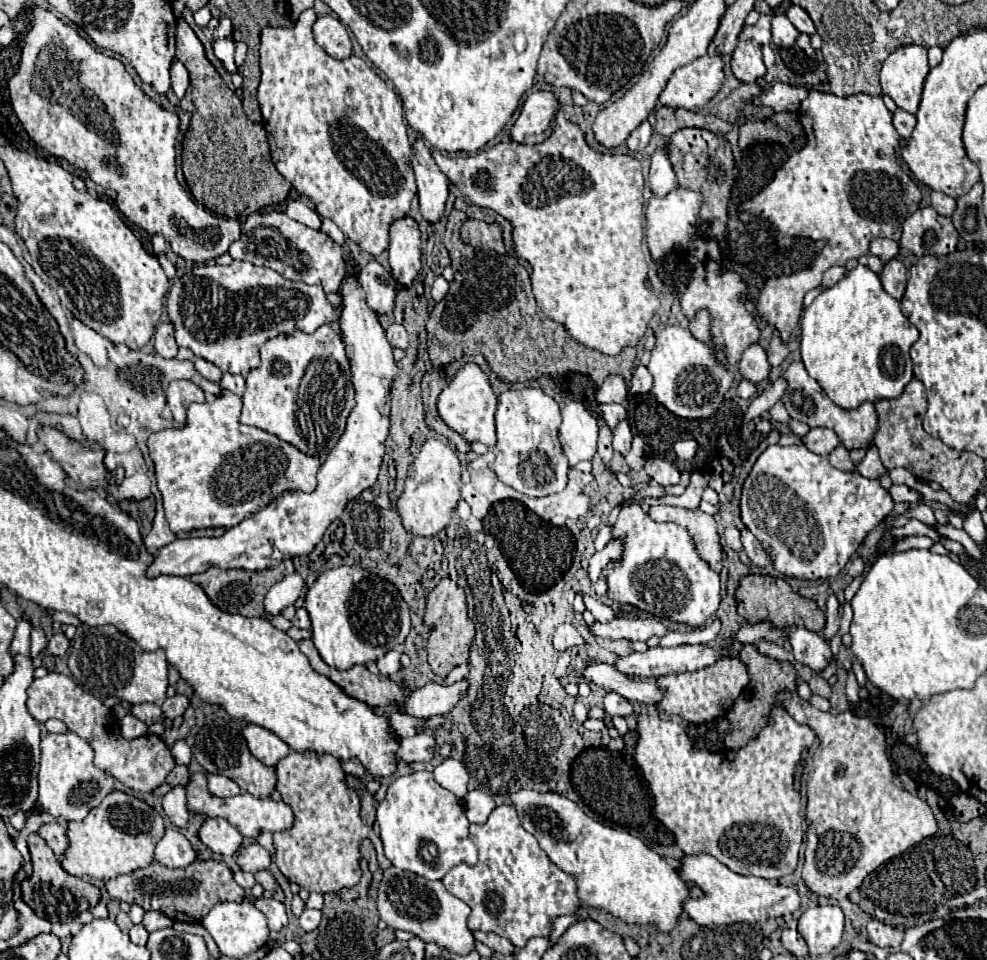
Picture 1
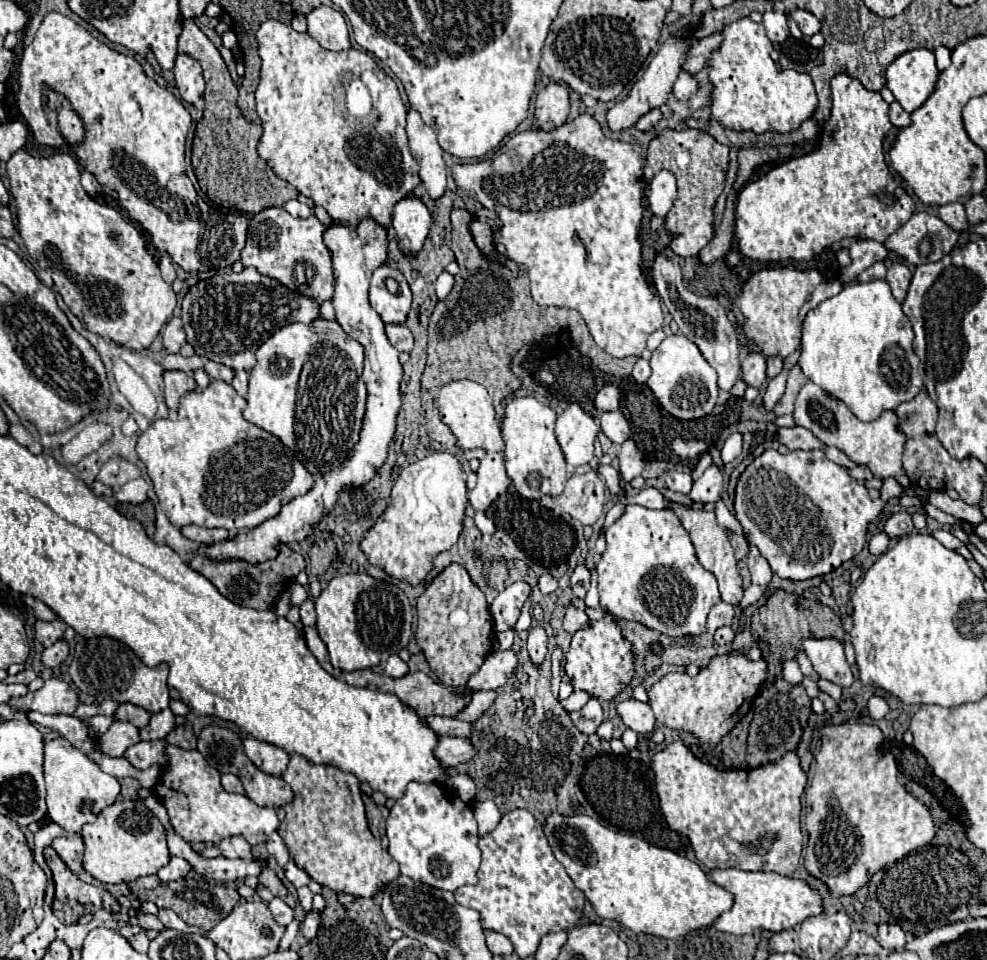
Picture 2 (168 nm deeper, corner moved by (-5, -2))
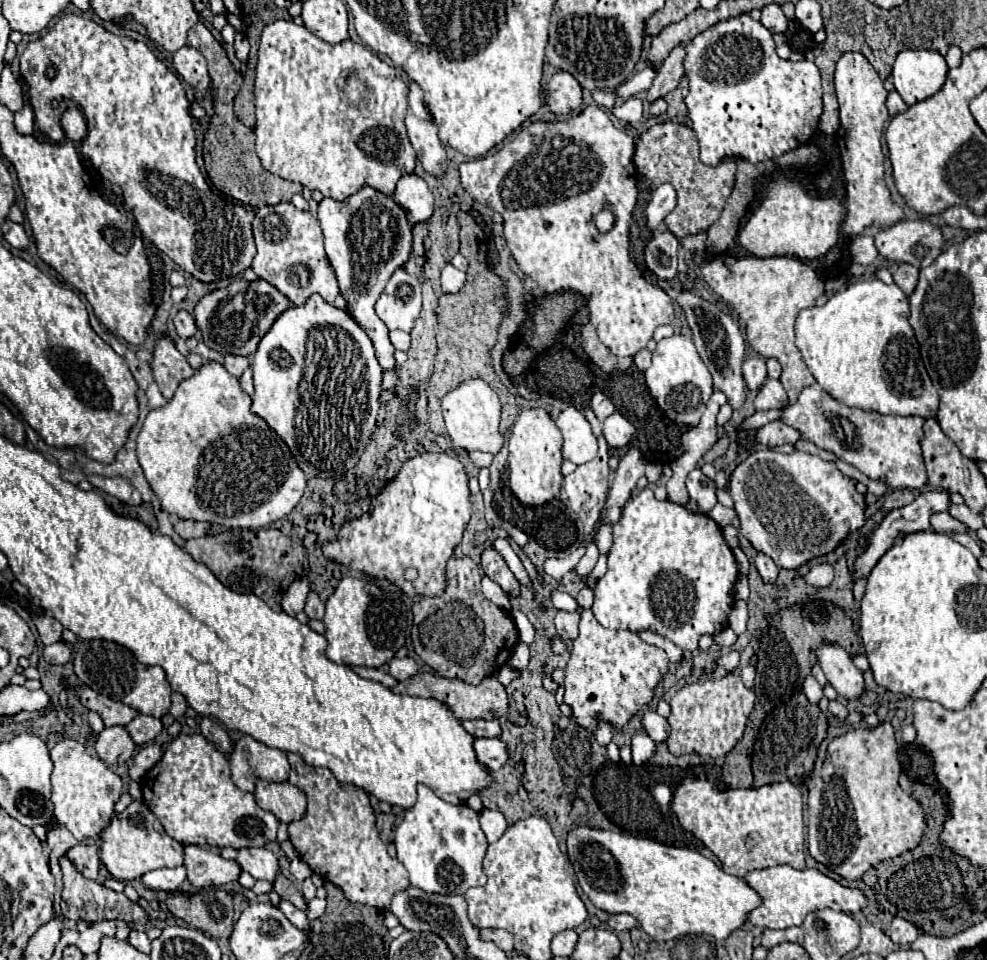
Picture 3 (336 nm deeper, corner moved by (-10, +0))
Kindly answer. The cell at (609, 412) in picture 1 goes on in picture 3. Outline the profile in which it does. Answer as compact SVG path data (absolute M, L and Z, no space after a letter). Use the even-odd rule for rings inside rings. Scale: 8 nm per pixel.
M613 412L603 422L603 436L611 448L627 446L633 434L635 434L635 426L627 418L623 418L619 412Z

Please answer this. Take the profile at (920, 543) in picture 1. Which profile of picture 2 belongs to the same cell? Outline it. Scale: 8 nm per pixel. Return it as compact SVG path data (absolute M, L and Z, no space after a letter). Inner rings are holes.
M936 530L932 536L934 536L936 540L940 540L940 542L942 542L946 548L952 548L952 550L954 550L954 548L962 546L962 542L960 542L958 538L954 538L954 536L952 536L948 530Z

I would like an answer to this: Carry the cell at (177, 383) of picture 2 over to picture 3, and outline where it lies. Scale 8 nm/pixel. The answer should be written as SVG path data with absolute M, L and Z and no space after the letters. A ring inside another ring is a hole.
M163 334L161 340L155 346L151 370L153 370L155 382L157 382L159 390L161 390L161 394L167 400L175 392L175 386L179 386L179 382L183 378L189 378L195 372L189 366L187 358L175 348L175 344L173 344L173 340L171 340L169 334Z

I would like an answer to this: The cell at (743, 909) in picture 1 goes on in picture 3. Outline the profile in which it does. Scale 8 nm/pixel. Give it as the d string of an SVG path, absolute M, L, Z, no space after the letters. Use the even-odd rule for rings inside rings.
M781 864L781 866L773 866L773 868L753 870L751 874L745 876L745 880L763 898L763 904L749 914L749 924L761 926L761 928L801 926L809 912L817 912L827 906L833 910L839 910L839 912L847 912L847 914L855 914L867 906L867 896L863 894L863 890L841 886L837 880L825 876L817 868L795 870L787 864Z

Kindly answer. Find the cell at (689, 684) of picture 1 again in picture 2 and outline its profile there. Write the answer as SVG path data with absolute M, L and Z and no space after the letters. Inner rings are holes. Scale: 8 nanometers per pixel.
M744 655L716 656L706 668L700 668L694 678L690 678L686 672L666 674L652 688L648 688L648 706L652 708L656 720L660 720L664 726L672 730L688 730L702 742L714 746L750 710L752 698L766 680L766 674L768 664L764 660L752 662Z

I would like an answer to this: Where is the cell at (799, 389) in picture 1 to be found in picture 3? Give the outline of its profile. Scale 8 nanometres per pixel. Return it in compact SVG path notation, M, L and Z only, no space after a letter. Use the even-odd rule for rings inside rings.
M819 384L807 386L795 404L781 412L781 422L795 428L801 438L811 440L815 446L833 452L839 460L855 466L871 480L881 480L887 488L921 490L927 484L925 462L921 454L923 418L919 416L885 416L861 408L849 408L829 394Z

